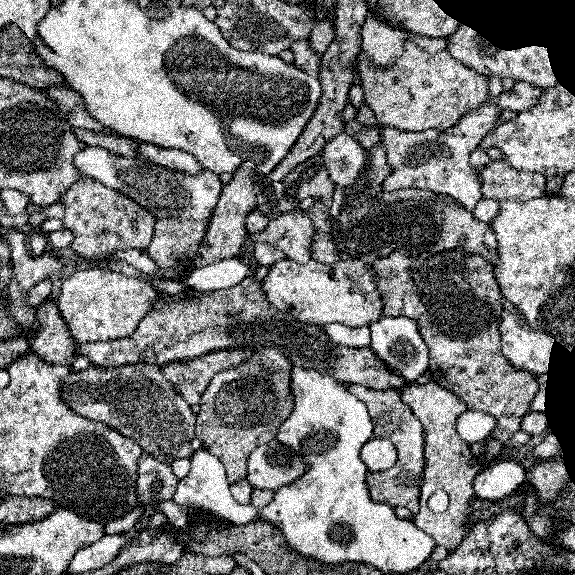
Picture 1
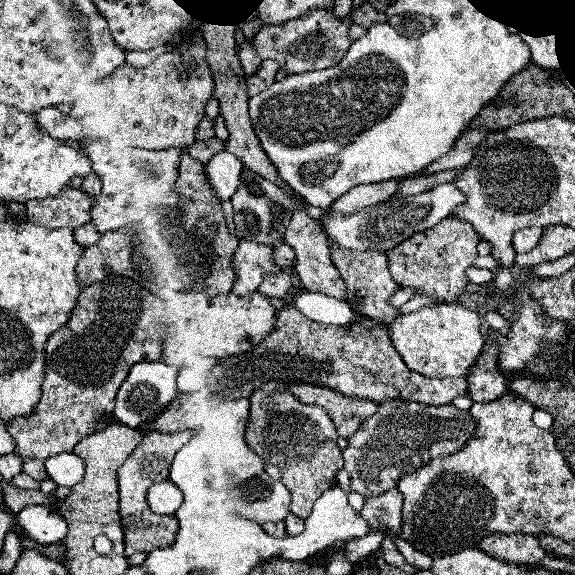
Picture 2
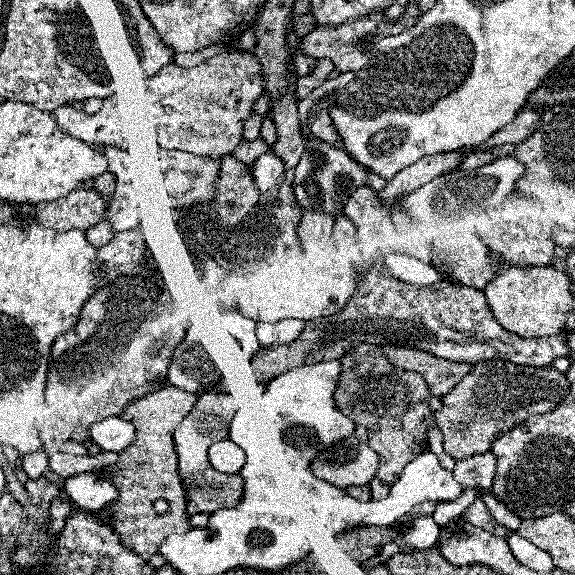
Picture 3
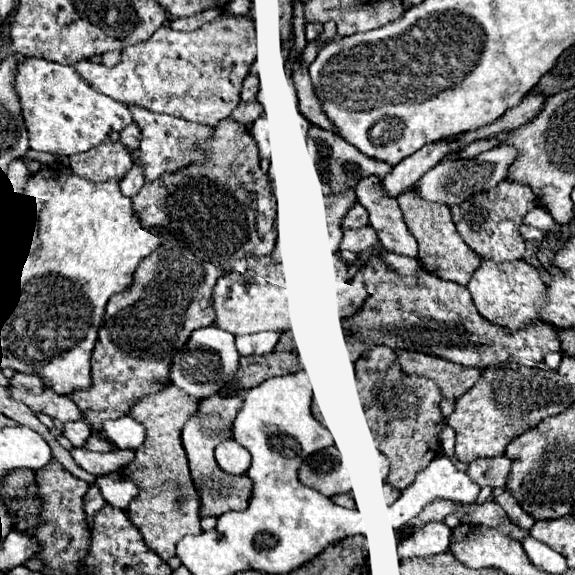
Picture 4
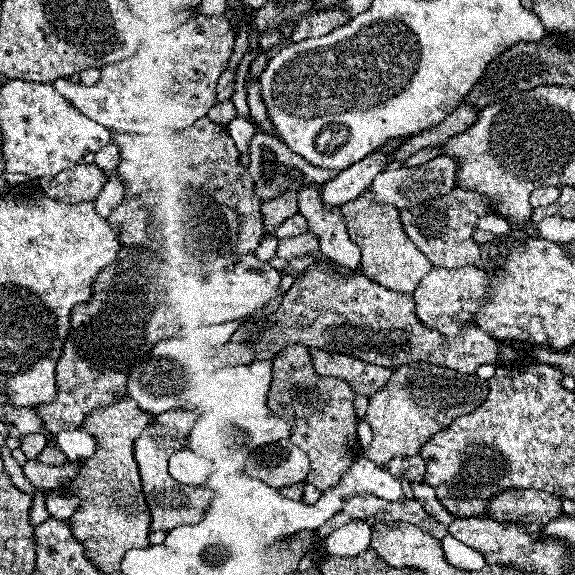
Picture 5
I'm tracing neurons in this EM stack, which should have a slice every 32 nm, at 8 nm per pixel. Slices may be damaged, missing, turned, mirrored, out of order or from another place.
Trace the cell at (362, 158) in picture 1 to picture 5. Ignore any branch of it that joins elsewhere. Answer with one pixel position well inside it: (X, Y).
(242, 132)

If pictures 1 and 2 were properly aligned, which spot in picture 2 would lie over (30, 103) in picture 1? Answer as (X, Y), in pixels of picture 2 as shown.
(514, 140)

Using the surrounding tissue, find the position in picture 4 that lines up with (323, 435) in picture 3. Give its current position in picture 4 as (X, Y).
(306, 444)

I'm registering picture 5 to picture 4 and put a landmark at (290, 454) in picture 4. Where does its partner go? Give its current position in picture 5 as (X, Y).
(238, 446)

